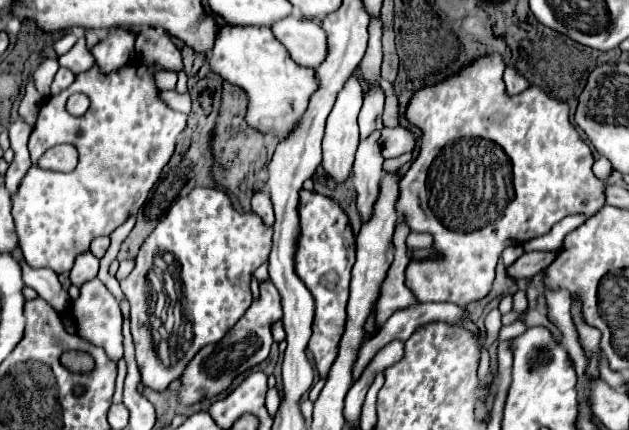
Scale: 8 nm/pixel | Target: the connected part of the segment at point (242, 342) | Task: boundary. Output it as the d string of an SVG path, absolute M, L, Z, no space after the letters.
M268 281L260 285L260 299L250 305L246 315L230 329L230 333L216 345L206 345L198 351L198 355L190 361L182 375L182 389L180 399L182 403L196 403L202 397L212 397L222 393L240 373L248 371L250 367L264 361L270 353L272 345L272 333L270 327L274 321L282 319L282 297L278 295L278 289Z

